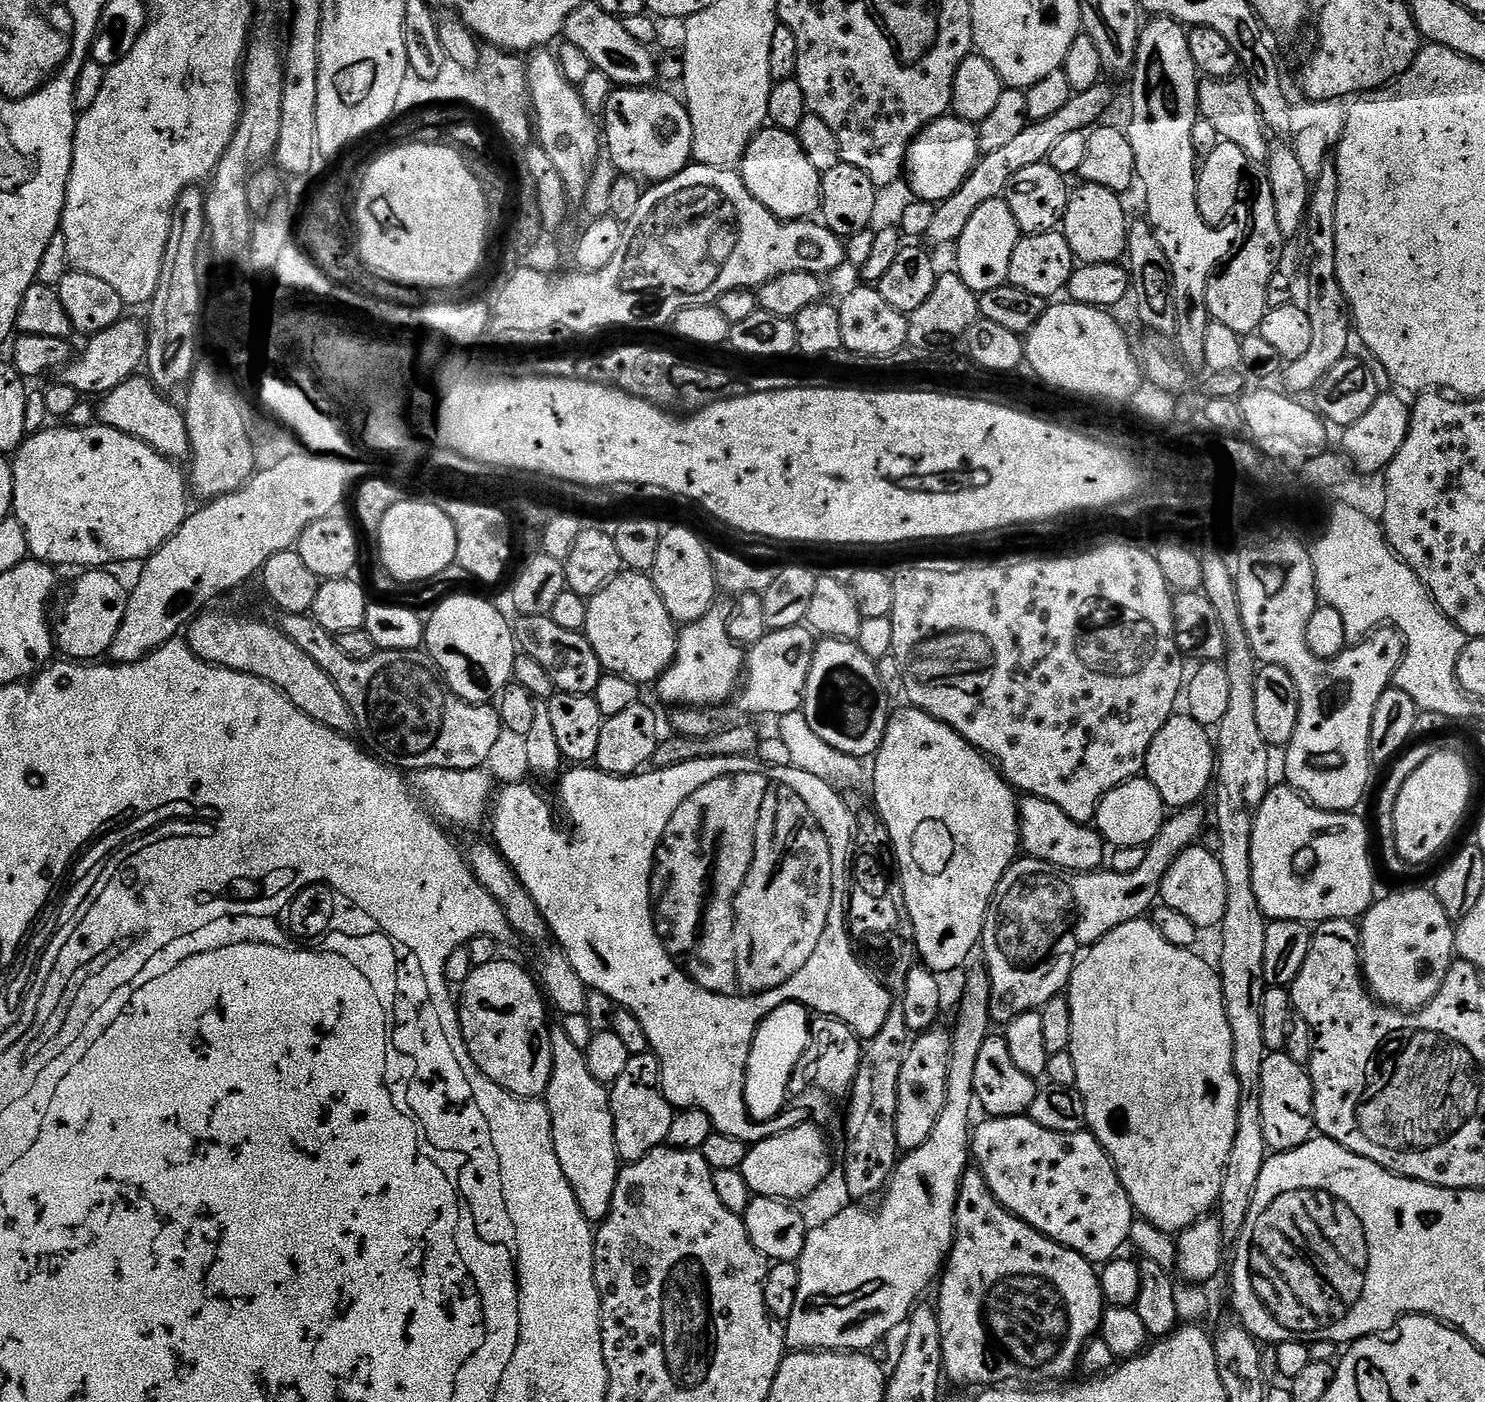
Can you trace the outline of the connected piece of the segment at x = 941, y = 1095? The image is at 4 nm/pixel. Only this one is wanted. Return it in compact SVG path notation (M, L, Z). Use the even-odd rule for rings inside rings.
M929 1030L921 1032L912 1041L912 1049L906 1054L906 1062L902 1062L902 1074L898 1074L898 1146L901 1153L912 1152L926 1138L930 1138L930 1130L934 1130L934 1122L938 1122L938 1114L942 1114L942 1106L946 1102L946 1082L950 1074L952 1061L952 1038L947 1031Z

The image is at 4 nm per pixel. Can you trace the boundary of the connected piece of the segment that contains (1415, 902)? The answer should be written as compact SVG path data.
M1408 888L1405 892L1396 892L1393 896L1388 896L1385 900L1377 899L1372 907L1364 913L1362 923L1359 925L1360 930L1360 966L1364 973L1364 983L1368 986L1368 991L1384 1005L1385 1008L1395 1008L1402 1012L1417 1012L1419 1008L1424 1008L1442 990L1442 982L1450 970L1456 951L1456 929L1454 922L1446 914L1442 902L1438 902L1435 891L1424 888Z

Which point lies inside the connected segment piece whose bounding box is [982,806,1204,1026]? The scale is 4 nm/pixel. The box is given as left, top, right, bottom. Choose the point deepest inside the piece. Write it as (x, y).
(1040, 915)

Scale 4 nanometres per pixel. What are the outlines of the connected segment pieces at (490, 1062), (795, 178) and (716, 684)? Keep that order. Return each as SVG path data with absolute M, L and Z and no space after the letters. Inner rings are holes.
M497 958L494 962L486 962L486 966L473 968L470 978L466 978L466 982L459 989L460 1029L464 1035L466 1046L470 1050L470 1058L474 1058L478 1070L482 1070L482 1074L486 1074L486 1078L490 1078L498 1086L502 1086L515 1096L540 1098L548 1088L552 1069L552 1033L548 1024L549 1009L546 1007L541 985L534 979L533 973L531 976L522 965L504 959Z
M771 126L757 132L738 165L738 171L750 194L754 194L754 198L758 198L758 202L779 220L807 220L819 213L822 173L814 170L793 133Z
M713 606L702 618L698 618L692 624L685 624L679 629L676 638L676 653L670 665L661 674L658 681L660 696L671 706L681 708L703 708L711 709L711 704L724 704L728 699L733 699L734 688L732 684L739 685L746 671L746 652L741 645L736 644L728 633L729 609L721 606Z

